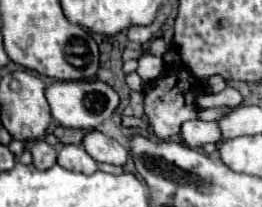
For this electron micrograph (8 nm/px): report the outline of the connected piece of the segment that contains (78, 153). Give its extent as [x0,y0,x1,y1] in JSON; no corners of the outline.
[58,145,98,175]

